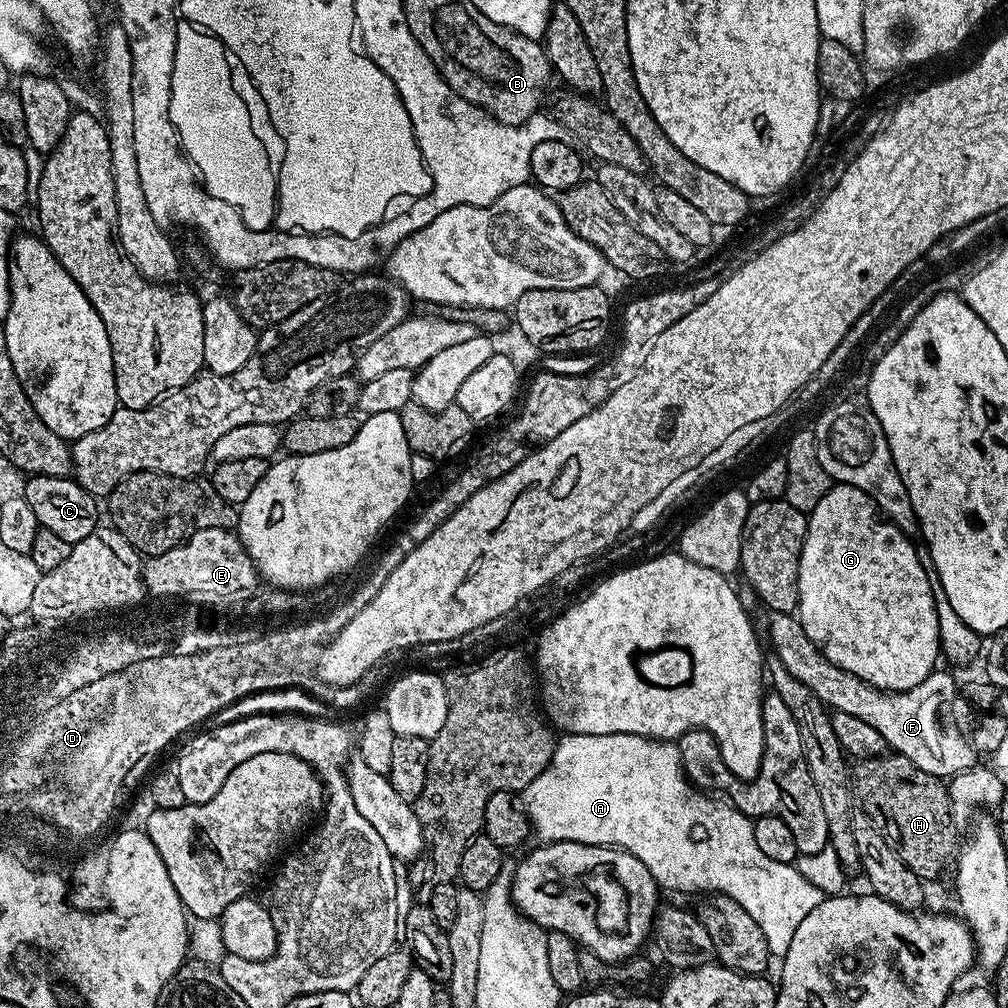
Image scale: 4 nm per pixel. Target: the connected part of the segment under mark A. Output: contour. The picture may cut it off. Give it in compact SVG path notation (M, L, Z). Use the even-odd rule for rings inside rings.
M578 734L570 736L561 735L556 742L556 749L542 774L530 782L522 790L522 807L524 813L528 816L528 822L537 841L551 842L554 840L569 840L570 842L582 842L583 844L601 844L603 848L620 848L623 852L634 854L642 866L655 878L657 885L661 889L673 888L676 892L700 892L699 894L723 894L734 898L758 926L762 926L762 934L768 940L768 951L773 957L783 958L786 950L790 946L790 938L794 938L794 930L818 906L823 902L826 896L841 895L844 891L844 879L846 873L838 860L837 852L831 847L826 847L818 854L798 856L795 864L783 864L774 862L774 858L766 858L762 850L758 850L758 842L754 842L754 830L752 829L752 820L743 816L737 808L733 808L727 799L717 798L704 790L697 790L690 783L687 776L684 775L684 767L680 764L680 746L679 743L671 740L650 740L646 736L638 734L602 734L601 736L591 736L590 734Z

